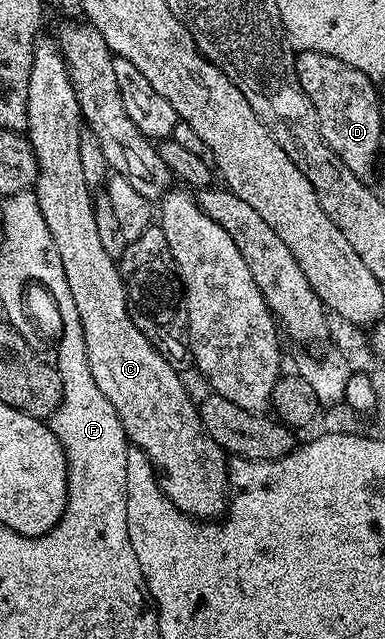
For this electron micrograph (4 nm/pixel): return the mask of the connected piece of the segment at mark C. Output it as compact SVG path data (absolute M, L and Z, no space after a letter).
M39 41L34 48L32 76L28 80L28 124L26 125L26 130L28 131L30 146L34 149L34 155L38 161L38 180L32 193L38 198L40 212L44 212L44 224L48 224L48 232L52 232L52 244L56 244L56 250L60 252L60 258L64 264L64 276L68 280L68 288L72 292L72 300L76 304L76 312L80 316L80 324L84 332L84 348L88 352L88 368L92 368L92 380L96 380L96 388L100 388L100 392L104 392L104 396L108 396L112 408L116 408L116 412L122 421L122 426L126 430L127 439L133 445L141 448L147 458L150 459L151 466L160 475L162 491L166 493L172 505L181 514L189 514L195 520L221 519L228 509L228 491L230 489L228 455L225 450L220 448L220 444L216 444L216 440L212 440L212 436L208 436L208 432L204 432L195 399L190 399L190 394L186 391L185 384L182 383L181 377L183 375L179 371L174 370L172 364L168 364L168 360L164 360L164 356L160 356L156 352L154 345L147 340L144 332L140 332L140 328L136 328L136 324L132 320L130 309L126 303L126 280L122 276L119 263L112 256L108 256L108 251L102 247L100 231L96 229L96 216L94 215L95 201L92 199L92 191L88 188L88 184L84 184L84 175L82 175L80 165L80 136L82 135L83 129L84 123L82 113L80 112L80 104L76 100L76 92L72 88L70 71L62 55L62 51L58 49L57 41Z

